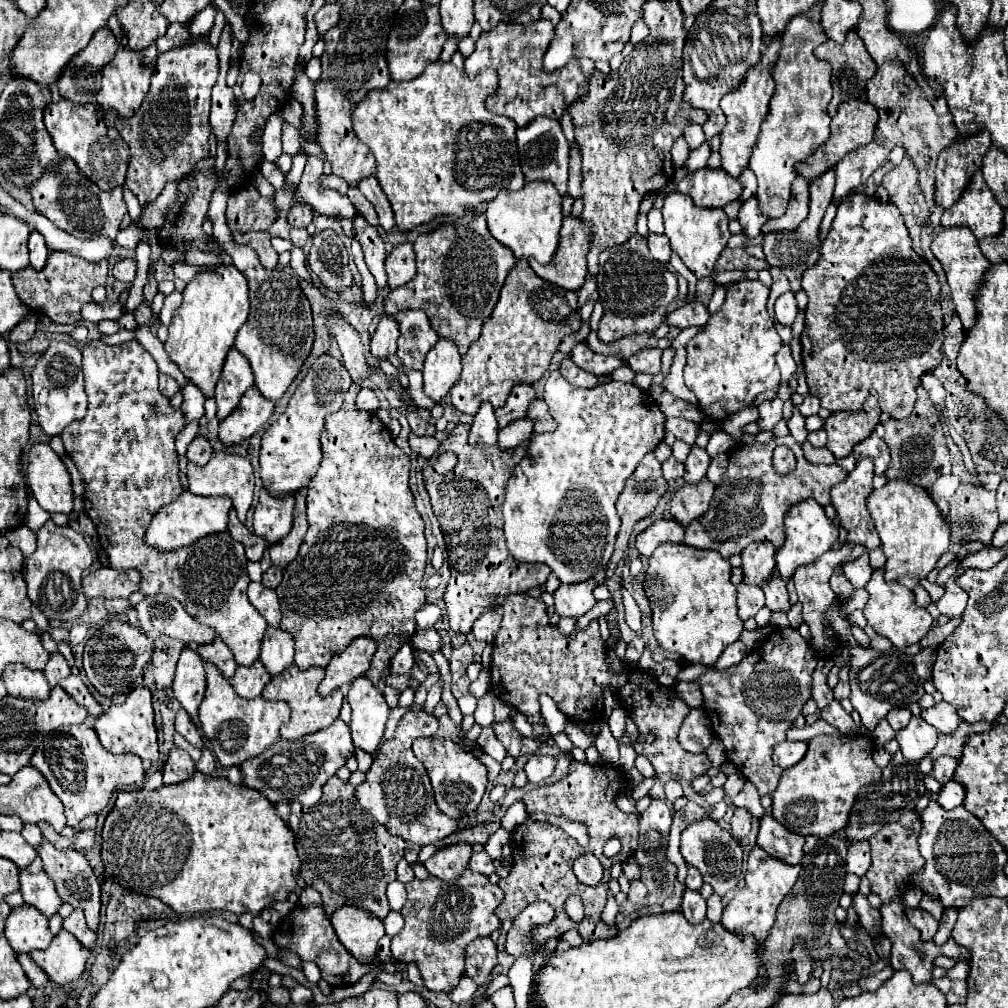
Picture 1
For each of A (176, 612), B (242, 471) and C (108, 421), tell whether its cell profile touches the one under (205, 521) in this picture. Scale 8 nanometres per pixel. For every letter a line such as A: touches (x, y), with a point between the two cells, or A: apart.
A: apart
B: touches (212, 497)
C: touches (179, 548)

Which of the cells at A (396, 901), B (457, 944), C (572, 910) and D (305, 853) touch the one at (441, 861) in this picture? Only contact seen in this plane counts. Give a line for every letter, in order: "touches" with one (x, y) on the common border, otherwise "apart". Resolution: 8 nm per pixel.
A: apart
B: touches (448, 880)
C: apart
D: apart

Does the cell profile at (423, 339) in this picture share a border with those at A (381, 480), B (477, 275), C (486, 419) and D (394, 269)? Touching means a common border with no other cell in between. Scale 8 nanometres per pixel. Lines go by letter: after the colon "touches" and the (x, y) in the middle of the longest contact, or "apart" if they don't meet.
A: apart
B: touches (424, 314)
C: apart
D: apart

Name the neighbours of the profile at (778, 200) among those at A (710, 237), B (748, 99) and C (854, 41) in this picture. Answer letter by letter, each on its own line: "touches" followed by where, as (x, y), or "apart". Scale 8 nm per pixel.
A: apart
B: touches (769, 101)
C: touches (830, 74)

